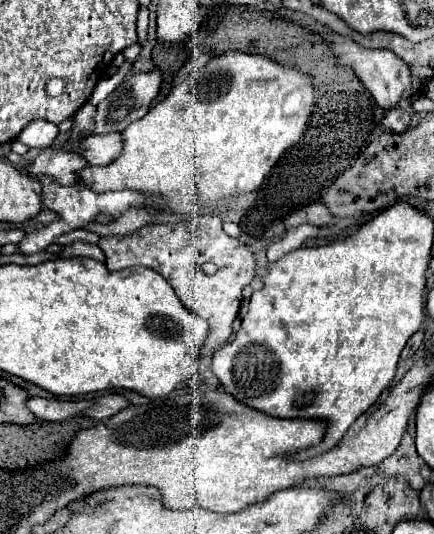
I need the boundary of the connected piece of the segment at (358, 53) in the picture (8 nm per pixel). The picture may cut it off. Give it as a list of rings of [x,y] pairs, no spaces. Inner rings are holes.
[[[321,32],[321,34],[325,36],[325,40],[329,44],[333,44],[333,52],[339,58],[339,62],[343,66],[351,66],[355,70],[355,74],[361,78],[365,88],[371,92],[371,96],[375,98],[379,108],[383,108],[383,110],[395,108],[401,102],[401,98],[413,88],[411,68],[401,58],[397,58],[395,52],[389,52],[389,50],[369,50],[369,48],[359,46],[351,38],[343,38],[343,36],[331,34],[331,32]]]

